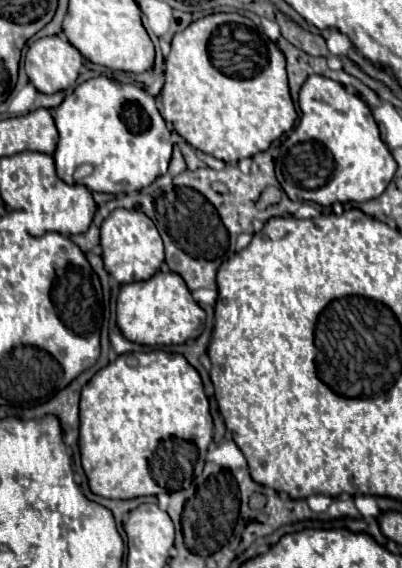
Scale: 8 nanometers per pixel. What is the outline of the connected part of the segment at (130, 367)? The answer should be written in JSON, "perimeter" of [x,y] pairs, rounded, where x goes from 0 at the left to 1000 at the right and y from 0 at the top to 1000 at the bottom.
{"perimeter":[[[403,614],[388,618],[348,618],[348,621],[308,621],[284,639],[254,646],[209,681],[199,702],[199,798],[204,798],[204,822],[219,840],[219,854],[229,868],[274,875],[274,879],[333,879],[348,871],[393,871],[423,868],[438,861],[463,861],[483,840],[493,840],[512,815],[512,794],[527,780],[527,734],[517,717],[517,699],[502,681],[502,667],[493,653],[448,625],[448,621],[413,621]]]}

